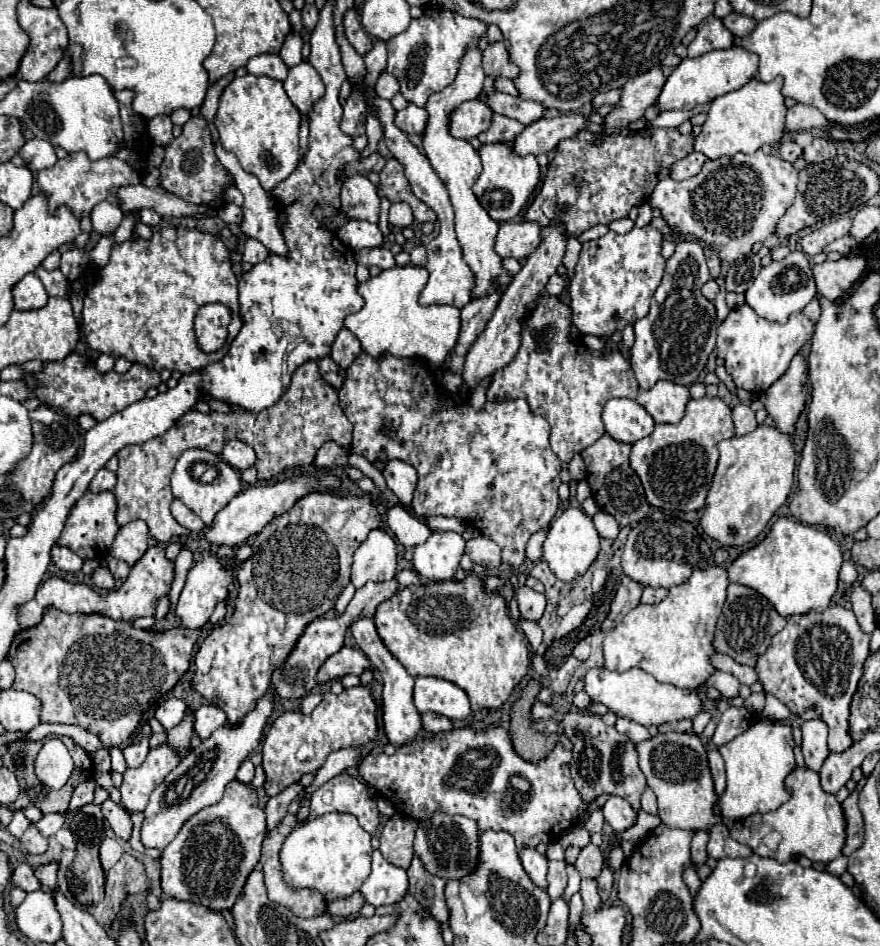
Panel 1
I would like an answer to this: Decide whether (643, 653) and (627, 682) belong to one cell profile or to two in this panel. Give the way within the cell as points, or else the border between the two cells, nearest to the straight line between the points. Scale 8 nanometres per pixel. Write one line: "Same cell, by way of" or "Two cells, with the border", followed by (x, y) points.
Two cells, with the border (605, 667), (607, 670), (620, 673), (627, 672), (631, 668), (640, 668), (652, 674), (659, 682), (672, 684), (682, 689), (695, 689)

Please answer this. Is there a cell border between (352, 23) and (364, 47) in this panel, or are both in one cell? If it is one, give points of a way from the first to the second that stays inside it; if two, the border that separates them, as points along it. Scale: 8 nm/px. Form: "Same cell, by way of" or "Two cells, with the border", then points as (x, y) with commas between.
Same cell, by way of (351, 37)

